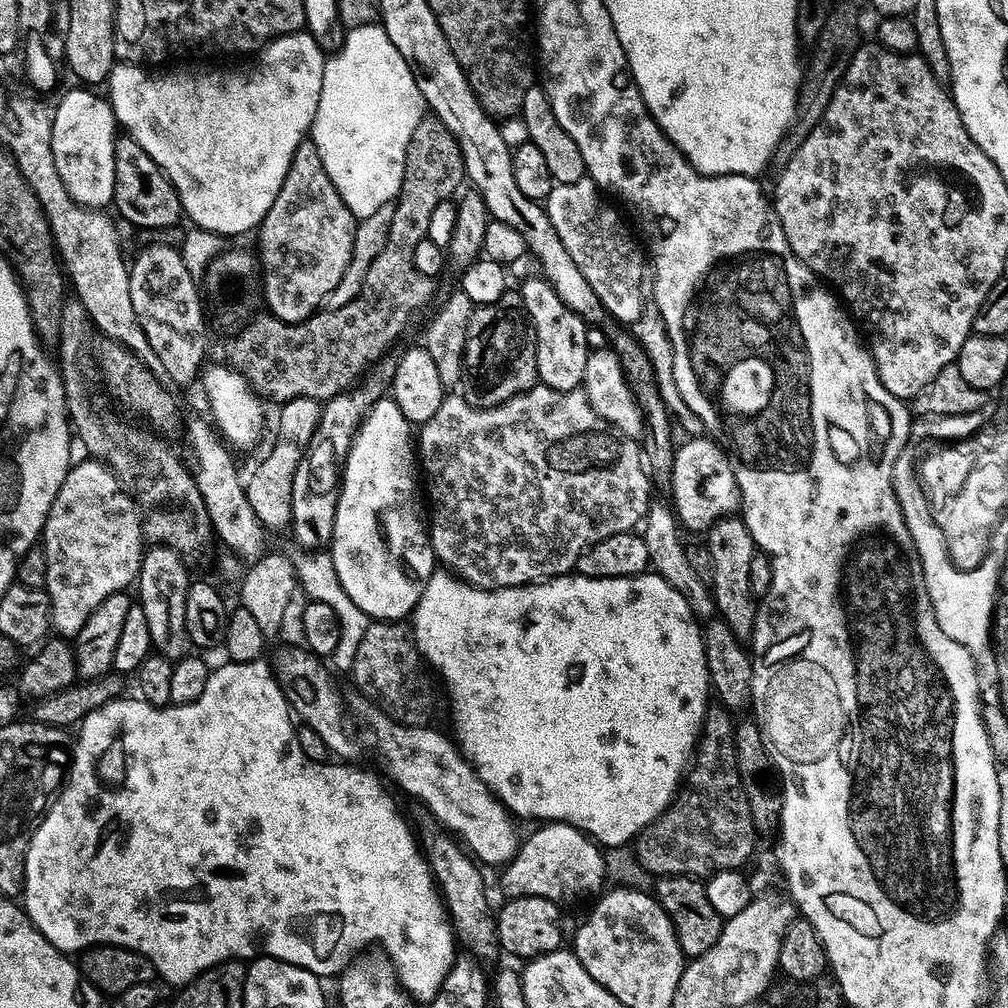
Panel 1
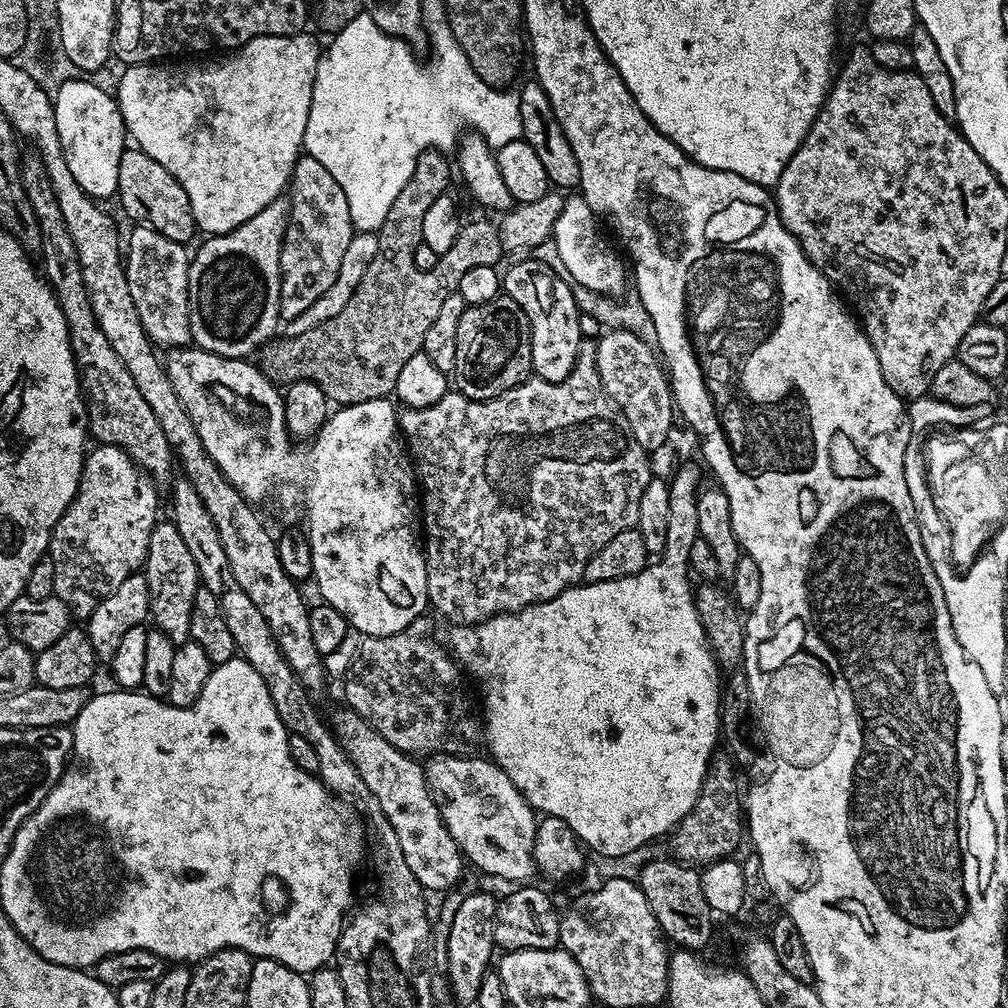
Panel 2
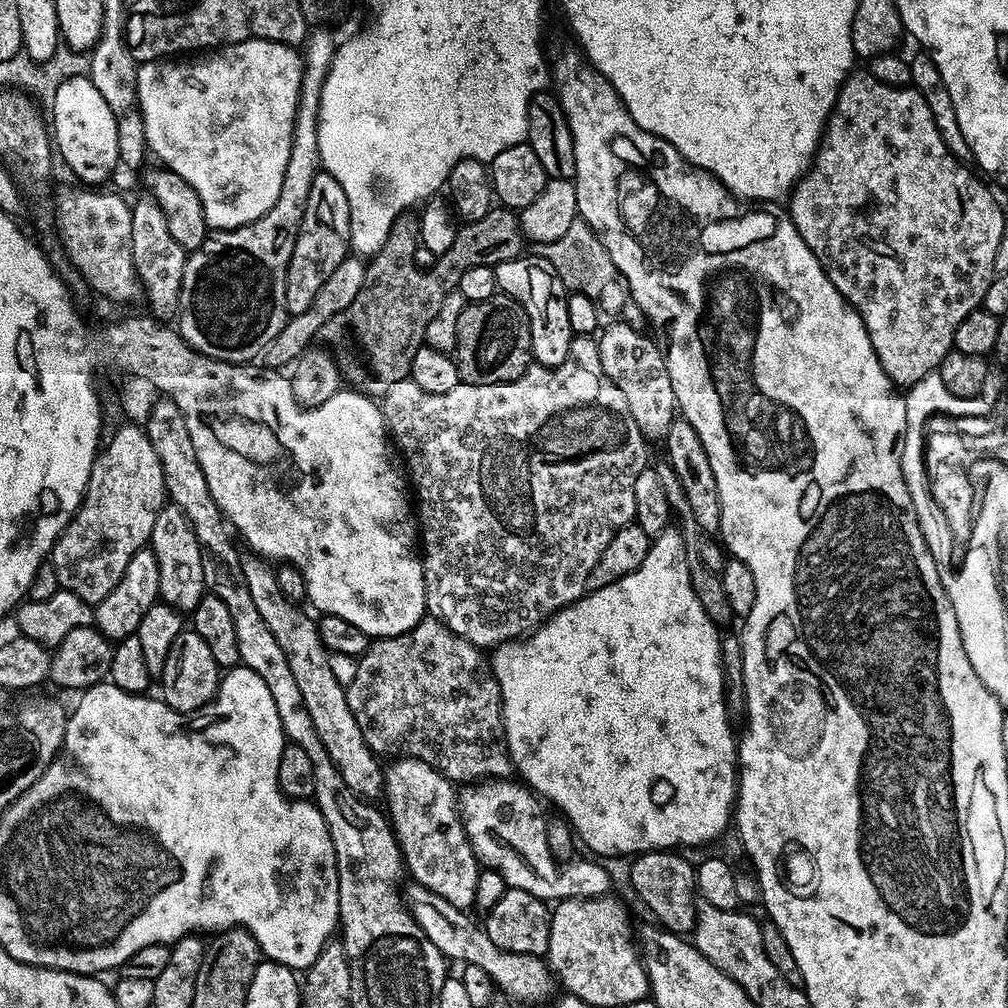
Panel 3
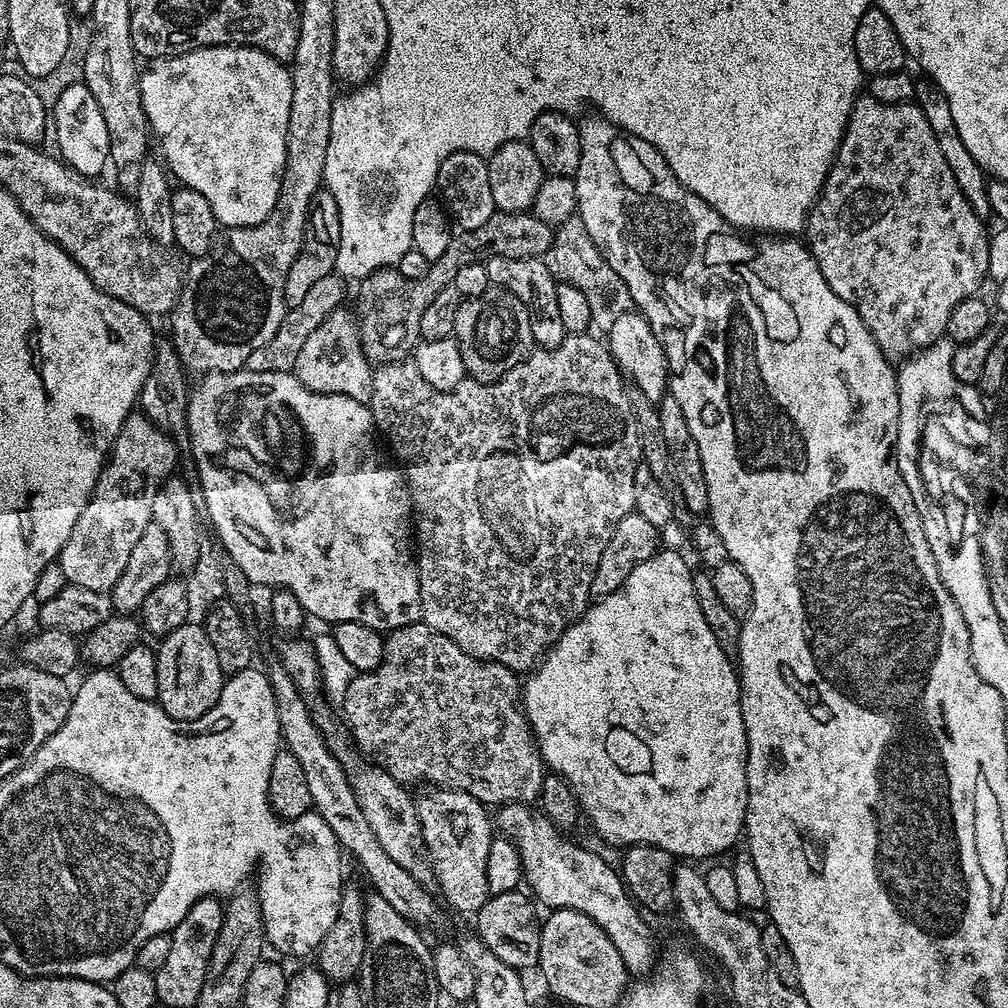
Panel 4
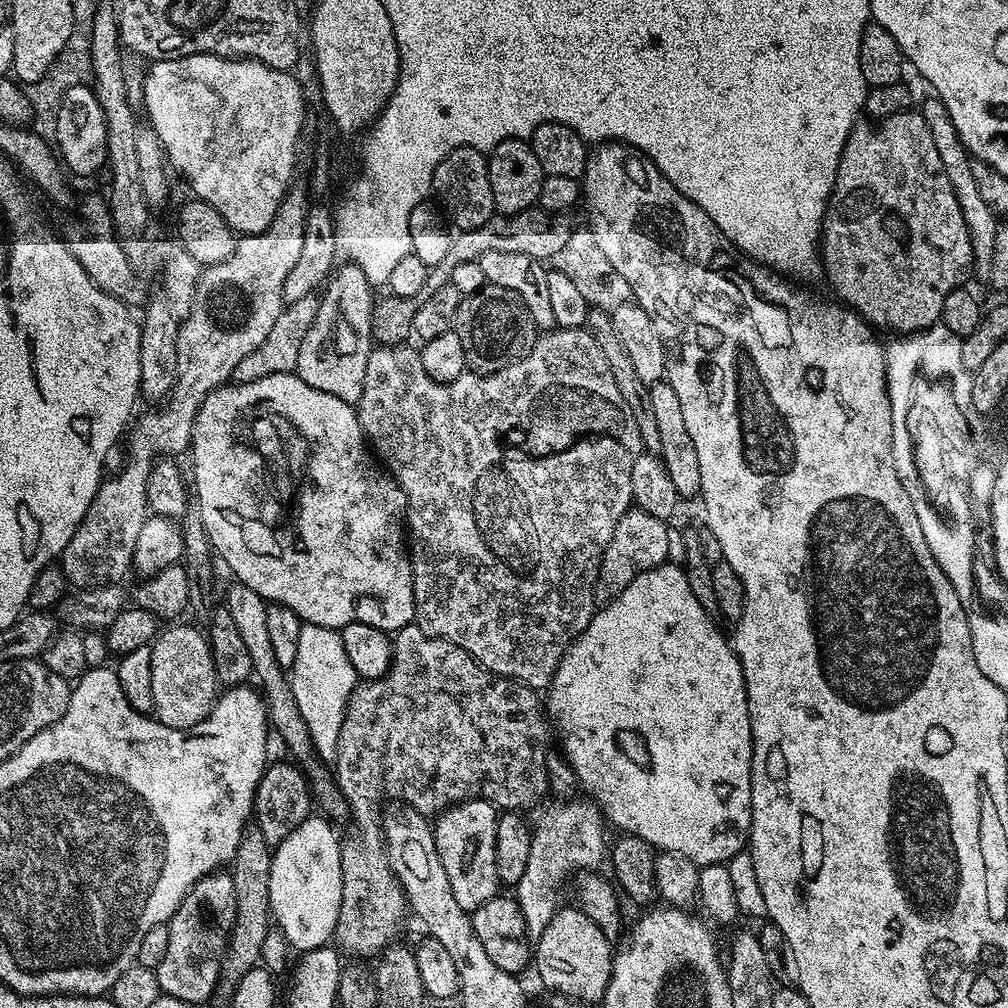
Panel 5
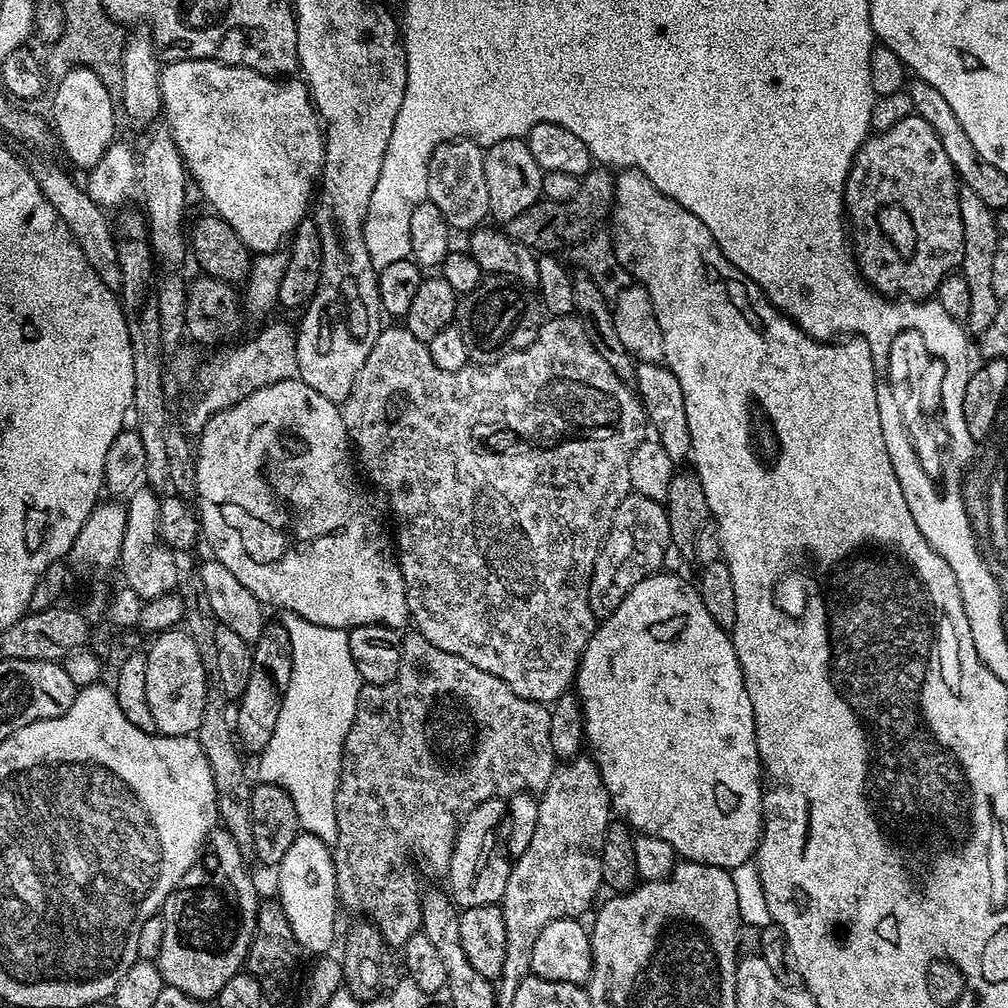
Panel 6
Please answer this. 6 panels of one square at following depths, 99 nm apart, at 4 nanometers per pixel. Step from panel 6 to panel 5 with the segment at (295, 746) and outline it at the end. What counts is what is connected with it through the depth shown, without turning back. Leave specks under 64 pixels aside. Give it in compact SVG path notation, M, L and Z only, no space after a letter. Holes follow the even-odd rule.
M301 623L298 654L290 669L290 676L294 700L298 702L301 718L308 723L315 751L328 758L335 757L344 711L358 683L354 666L350 666L350 658L346 658L339 631L317 624Z

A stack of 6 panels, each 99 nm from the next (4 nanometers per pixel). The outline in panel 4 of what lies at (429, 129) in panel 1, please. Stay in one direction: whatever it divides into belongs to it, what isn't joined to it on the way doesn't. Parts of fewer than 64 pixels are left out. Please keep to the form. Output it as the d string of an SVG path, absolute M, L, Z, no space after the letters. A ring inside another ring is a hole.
M531 211L497 212L487 219L478 229L457 231L446 254L432 261L430 270L422 280L408 280L395 267L379 268L359 281L354 311L360 325L360 341L364 347L364 356L369 364L399 364L411 357L420 343L420 323L426 306L434 302L434 294L446 290L446 286L456 283L458 270L462 266L483 264L490 258L543 258L550 250L553 225L542 222Z

